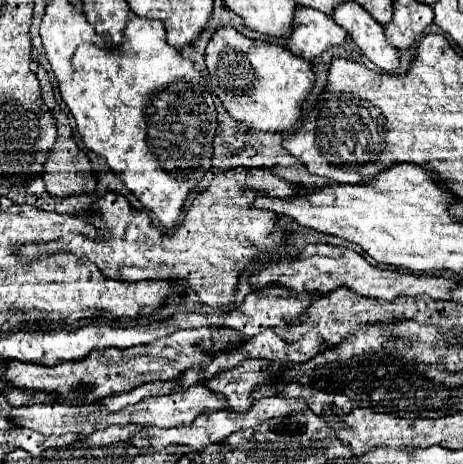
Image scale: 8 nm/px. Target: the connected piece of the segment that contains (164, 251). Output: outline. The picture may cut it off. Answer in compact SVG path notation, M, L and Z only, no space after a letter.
M238 169L218 172L212 183L192 199L182 223L174 231L164 233L162 229L152 225L146 211L136 211L134 207L130 207L130 203L126 201L124 195L108 191L104 197L100 197L92 205L90 221L98 231L95 238L82 234L68 234L57 240L38 244L37 248L40 254L47 255L57 253L60 249L71 252L78 258L92 261L104 273L106 279L114 279L114 281L142 281L142 279L176 281L176 283L184 281L188 287L192 287L196 291L196 295L200 297L200 303L220 309L234 295L238 275L242 273L244 265L254 259L258 249L286 243L282 239L284 227L276 221L276 215L264 213L252 205L256 195L258 195L258 189L248 189L246 183L238 181Z

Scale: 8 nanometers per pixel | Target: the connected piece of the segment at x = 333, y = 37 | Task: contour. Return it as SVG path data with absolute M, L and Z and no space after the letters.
M298 7L294 13L288 49L306 61L312 61L328 47L342 45L344 39L346 31L332 17L310 7Z

